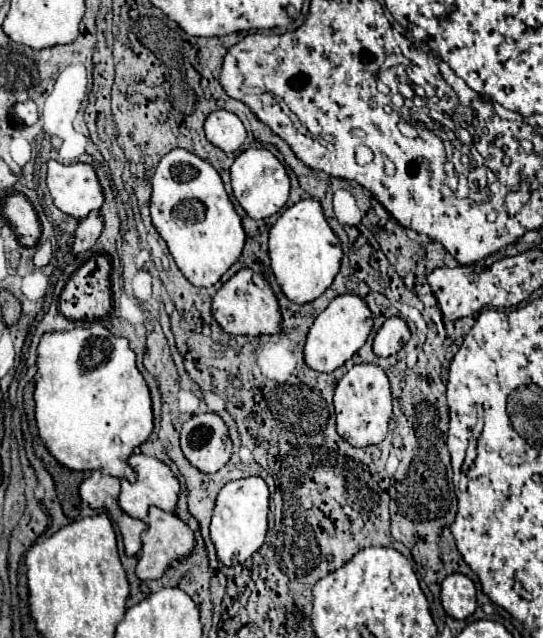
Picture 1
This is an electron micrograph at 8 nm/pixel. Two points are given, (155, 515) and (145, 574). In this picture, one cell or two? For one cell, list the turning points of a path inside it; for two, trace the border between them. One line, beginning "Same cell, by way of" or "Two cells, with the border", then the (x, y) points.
Same cell, by way of (151, 545)

